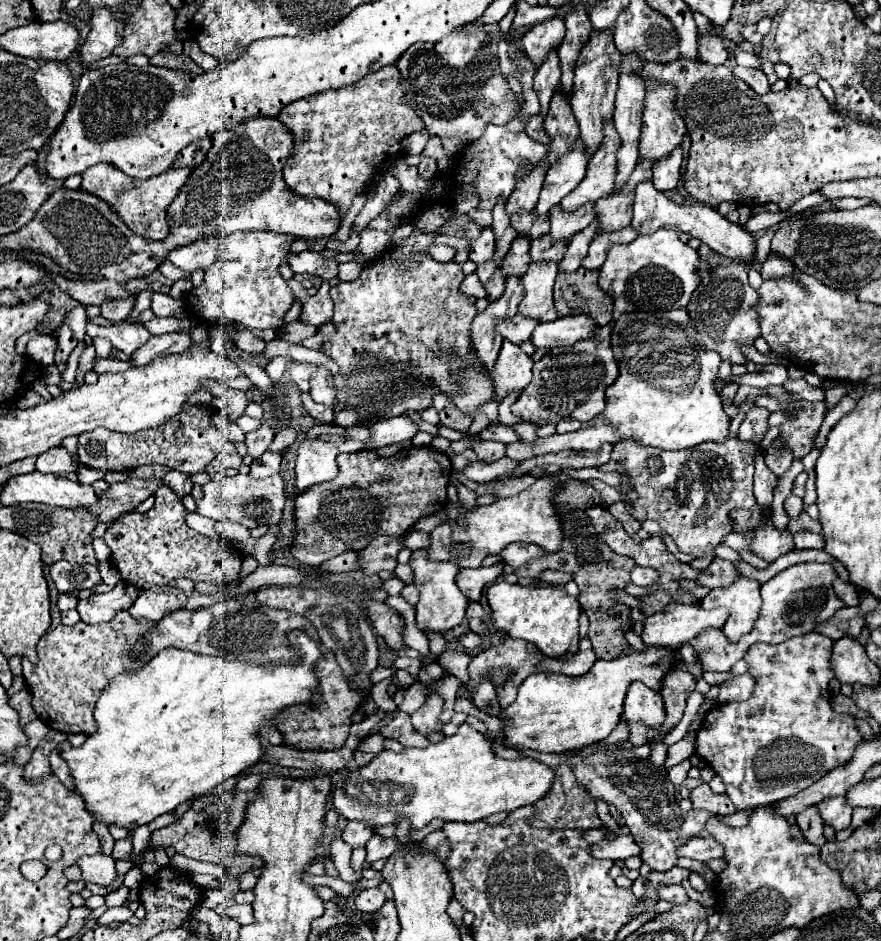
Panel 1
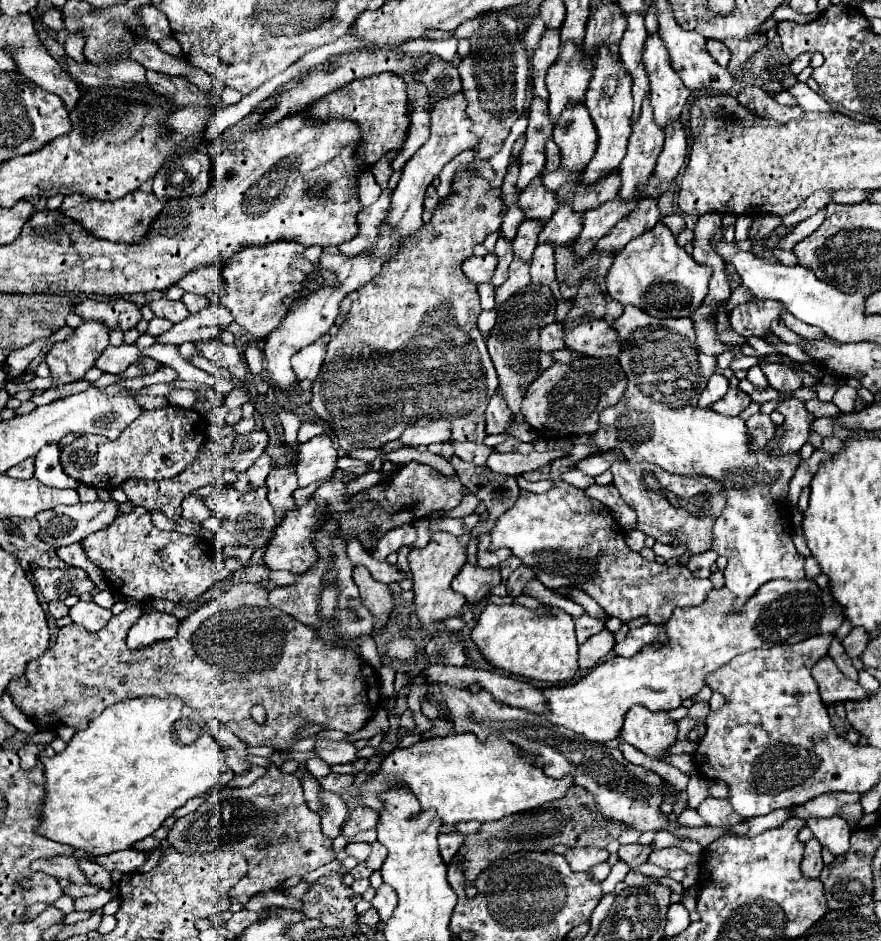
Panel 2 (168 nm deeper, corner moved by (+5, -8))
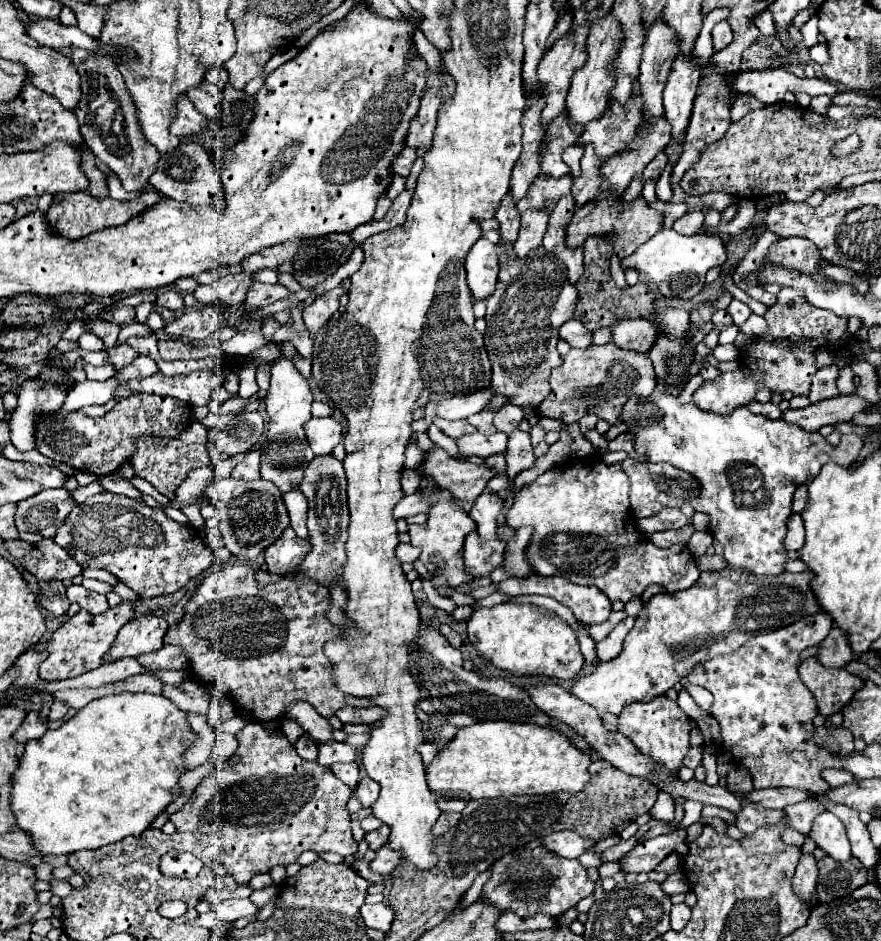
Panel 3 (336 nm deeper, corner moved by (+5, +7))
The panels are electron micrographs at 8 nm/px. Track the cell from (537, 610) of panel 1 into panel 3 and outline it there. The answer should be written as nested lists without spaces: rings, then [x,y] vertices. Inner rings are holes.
[[[501,603],[491,609],[477,609],[469,619],[467,633],[481,657],[517,677],[543,675],[567,681],[573,679],[585,663],[575,631],[557,615],[545,615],[535,605]]]

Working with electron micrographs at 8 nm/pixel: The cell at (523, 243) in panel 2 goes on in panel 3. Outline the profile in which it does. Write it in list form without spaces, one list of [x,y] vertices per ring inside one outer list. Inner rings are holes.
[[[539,173],[535,177],[535,181],[531,183],[527,195],[517,203],[517,209],[521,213],[525,209],[543,207],[549,201],[557,201],[557,199],[561,199],[563,195],[567,195],[571,191],[571,185],[573,185],[573,177],[571,175],[563,175],[563,177],[555,179],[551,175]]]

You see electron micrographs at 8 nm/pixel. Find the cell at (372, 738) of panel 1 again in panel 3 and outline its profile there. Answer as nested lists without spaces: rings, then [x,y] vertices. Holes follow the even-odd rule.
[[[293,701],[287,711],[285,711],[285,717],[287,719],[295,719],[303,729],[305,733],[315,739],[317,743],[327,743],[333,739],[331,735],[331,725],[325,717],[321,717],[311,705],[307,705],[307,701]]]

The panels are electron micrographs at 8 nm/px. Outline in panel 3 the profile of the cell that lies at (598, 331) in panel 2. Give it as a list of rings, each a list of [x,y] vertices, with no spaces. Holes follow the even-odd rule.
[[[651,319],[615,321],[615,325],[611,325],[611,333],[615,345],[639,353],[647,353],[647,349],[651,349],[661,335],[659,327]]]

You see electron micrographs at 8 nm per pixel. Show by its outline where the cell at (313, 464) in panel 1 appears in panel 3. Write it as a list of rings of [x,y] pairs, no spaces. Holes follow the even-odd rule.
[[[333,417],[325,419],[311,419],[303,425],[307,441],[315,455],[333,453],[335,445],[341,441],[341,425]]]

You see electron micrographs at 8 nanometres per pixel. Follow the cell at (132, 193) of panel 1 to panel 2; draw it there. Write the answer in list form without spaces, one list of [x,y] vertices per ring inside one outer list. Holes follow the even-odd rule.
[[[135,190],[119,200],[107,202],[107,200],[93,200],[83,194],[69,194],[65,196],[61,210],[65,216],[79,220],[91,234],[111,240],[111,242],[123,242],[123,244],[139,244],[147,234],[153,224],[153,220],[159,216],[163,206],[167,204],[165,198],[157,198],[153,192],[143,192]]]

